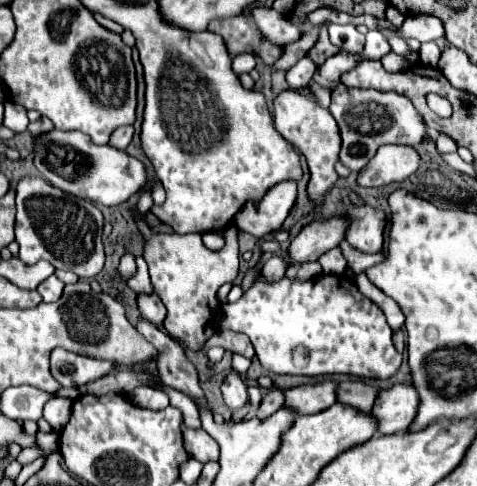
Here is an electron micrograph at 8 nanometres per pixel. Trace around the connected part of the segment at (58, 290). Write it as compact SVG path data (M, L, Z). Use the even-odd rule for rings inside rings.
M51 275L49 279L45 279L45 281L37 287L37 291L43 295L43 301L55 301L55 299L59 299L59 295L63 293L63 287L65 287L65 283L59 281L55 275Z

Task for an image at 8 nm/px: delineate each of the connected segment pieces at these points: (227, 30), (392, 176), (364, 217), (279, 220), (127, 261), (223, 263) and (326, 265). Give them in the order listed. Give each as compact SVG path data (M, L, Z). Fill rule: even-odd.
M237 15L231 19L217 19L215 23L209 25L209 31L219 33L225 39L231 57L249 51L249 53L257 53L267 65L273 65L281 55L281 47L265 41L257 25L251 21L251 17Z
M383 145L369 165L357 175L359 187L383 187L405 181L419 169L419 153L407 145Z
M366 204L350 206L346 215L351 222L345 235L347 243L361 253L379 253L383 249L383 233L387 225L385 211Z
M293 181L279 183L273 189L269 189L259 203L247 203L243 211L235 215L235 225L241 231L261 239L263 235L269 235L283 225L291 207L295 205L295 199L297 185Z
M125 253L121 257L121 263L119 263L119 273L123 277L123 281L127 281L133 273L135 273L135 257L131 253Z
M136 208L135 213L137 226L139 227L138 229L141 235L143 235L143 239L145 239L143 257L145 257L147 265L149 265L149 273L151 273L151 285L153 285L153 291L155 291L155 293L161 297L163 305L167 307L167 319L163 321L163 327L165 327L165 331L167 331L167 333L169 333L173 339L177 339L177 341L179 341L179 345L183 345L183 349L185 349L185 351L199 353L199 351L203 351L203 347L205 347L205 343L209 341L209 337L211 337L211 335L215 335L215 333L219 331L221 303L219 303L219 299L217 299L217 289L219 289L223 283L233 283L233 281L235 281L235 277L237 277L237 273L239 273L239 239L237 239L237 233L239 233L239 229L237 229L235 225L227 227L227 229L225 229L225 247L223 247L221 251L209 251L209 249L203 245L203 241L201 241L201 235L199 235L199 233L189 233L189 235L177 235L177 233L154 233L146 224L145 220L137 213Z
M335 247L331 251L327 251L319 263L323 265L323 273L331 273L331 275L337 275L337 273L343 273L345 267L347 267L347 261L341 253L341 247Z

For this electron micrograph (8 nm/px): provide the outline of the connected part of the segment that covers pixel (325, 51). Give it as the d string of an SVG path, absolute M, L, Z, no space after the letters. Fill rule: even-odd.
M319 27L319 39L317 43L307 51L307 57L317 65L321 67L331 55L339 53L341 49L339 47L333 47L333 43L329 41L329 35L327 35L327 27Z

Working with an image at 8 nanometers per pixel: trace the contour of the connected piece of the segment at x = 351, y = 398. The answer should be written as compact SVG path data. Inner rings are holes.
M345 381L345 383L339 383L339 389L337 389L337 399L341 403L357 407L359 411L371 411L377 395L379 395L377 387L371 387L361 381Z

